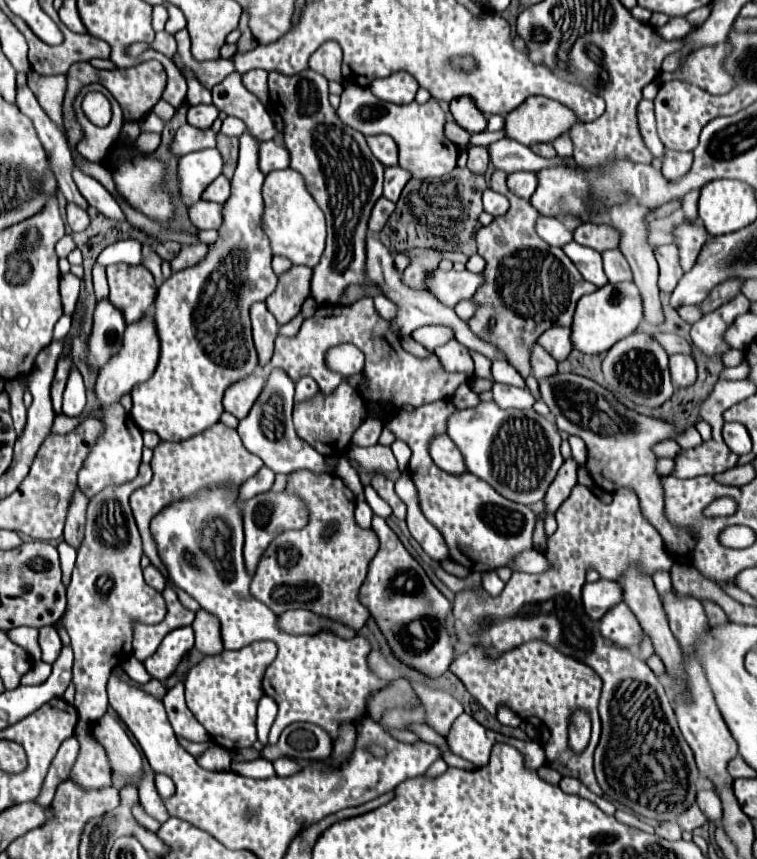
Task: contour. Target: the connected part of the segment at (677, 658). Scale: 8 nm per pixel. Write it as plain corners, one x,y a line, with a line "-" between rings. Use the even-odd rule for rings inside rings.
629,571
621,581
619,581
625,589
625,603
631,607
631,611
635,613
635,617
639,619
643,631
651,637
653,641
653,647
655,647
655,653
663,659
665,667
675,675
675,677
683,677
681,673
681,649
677,645
677,639
673,637
671,629
669,629
669,621
667,621
667,613
663,609
663,603
661,599
657,597
657,591
655,591
655,585
651,583
649,577
645,575
639,575
635,571

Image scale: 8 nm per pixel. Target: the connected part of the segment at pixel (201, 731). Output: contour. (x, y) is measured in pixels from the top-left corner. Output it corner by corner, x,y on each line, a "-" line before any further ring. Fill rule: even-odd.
177,683
175,687
169,689
169,693
163,697
163,705
167,709
171,727
175,729
175,735
179,739
187,741
207,741
209,733
205,727
193,717
193,713
185,705
183,697
183,683

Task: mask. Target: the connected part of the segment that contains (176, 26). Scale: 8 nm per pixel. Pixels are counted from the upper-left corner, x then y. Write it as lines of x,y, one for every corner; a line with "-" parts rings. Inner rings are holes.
165,3
165,7
167,7
167,11
169,11
169,19
167,19
165,31
171,33
171,35
175,35
177,31
181,31
181,29
187,25
187,23
185,23
185,17
183,17
183,13
181,13
175,5

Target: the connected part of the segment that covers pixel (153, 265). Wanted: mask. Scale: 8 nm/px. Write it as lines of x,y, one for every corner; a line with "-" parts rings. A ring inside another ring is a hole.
143,244
142,253
143,265
153,274
155,285
158,288
164,282
161,270
162,260
148,244

